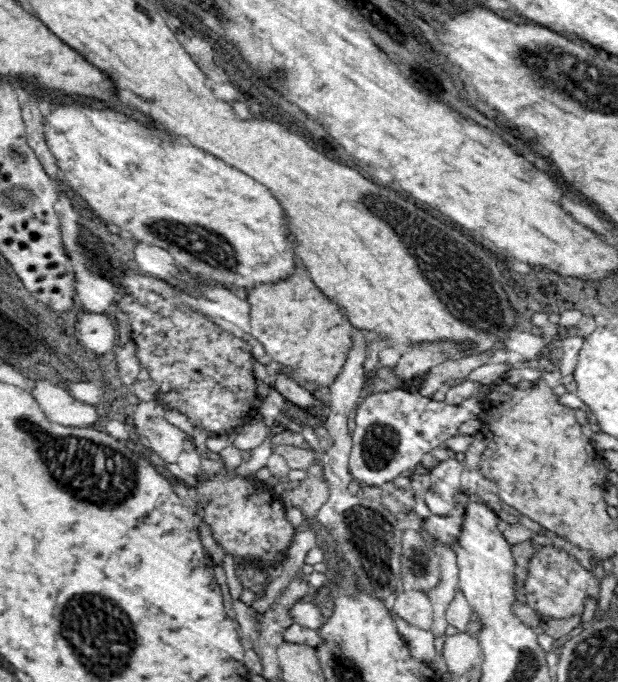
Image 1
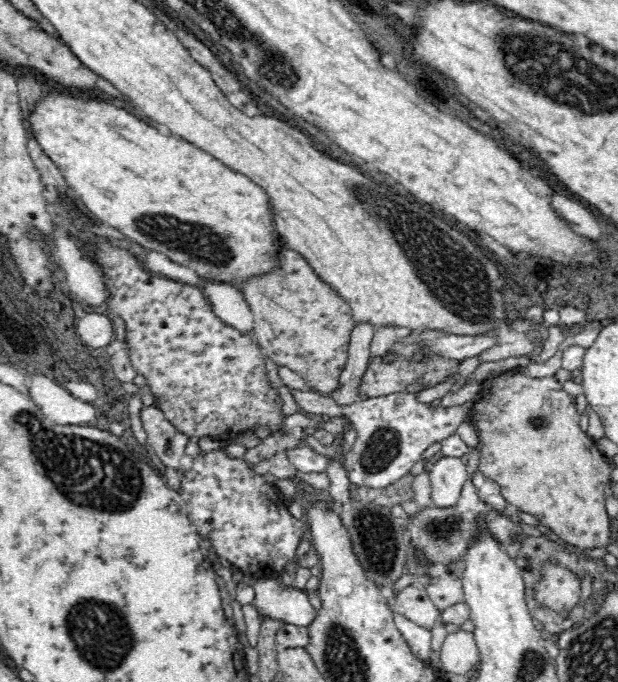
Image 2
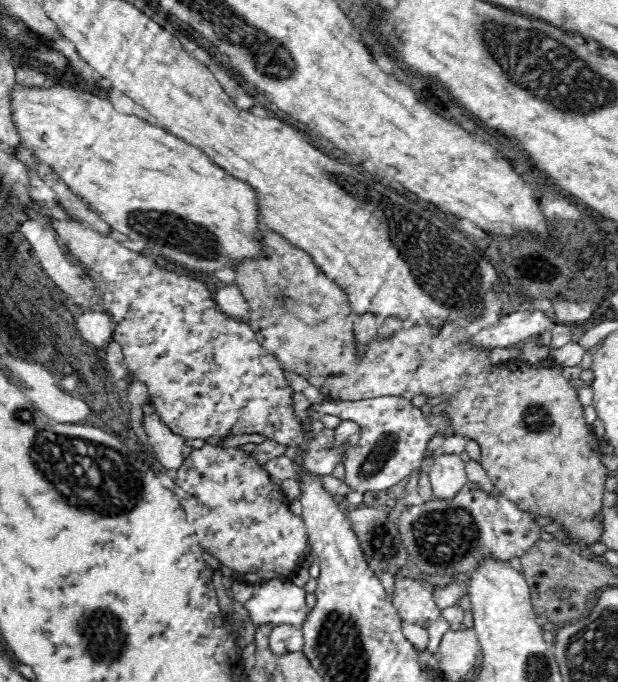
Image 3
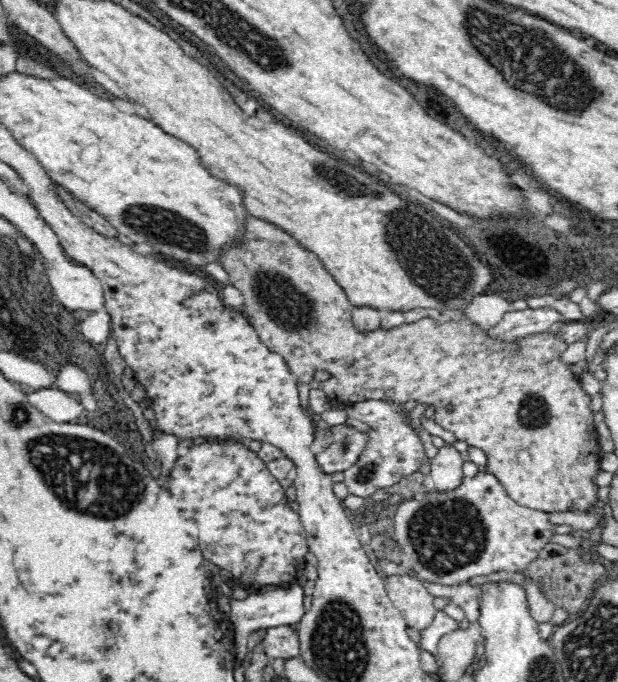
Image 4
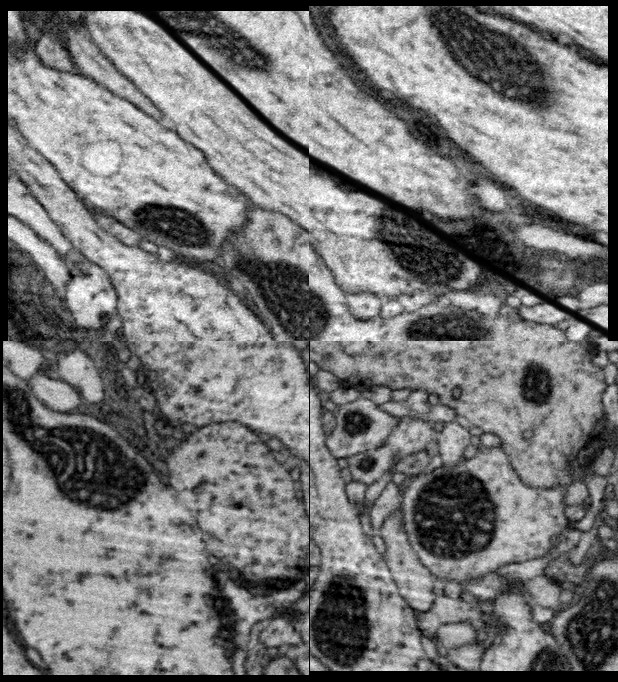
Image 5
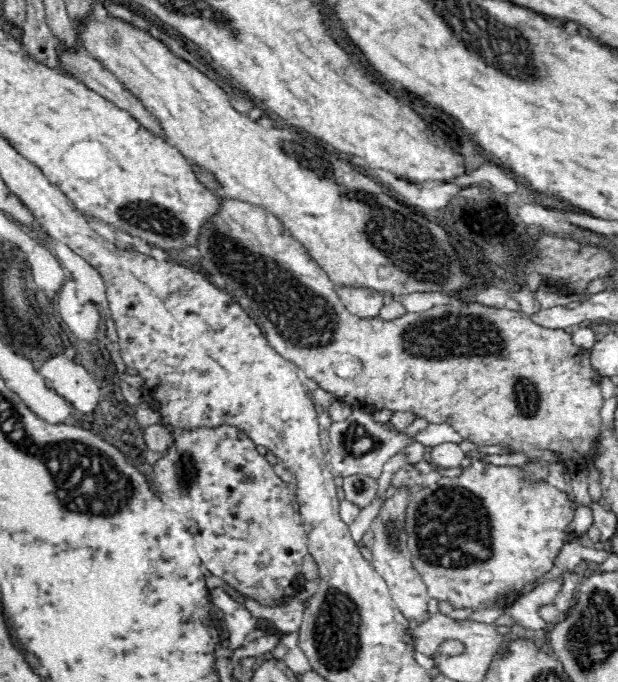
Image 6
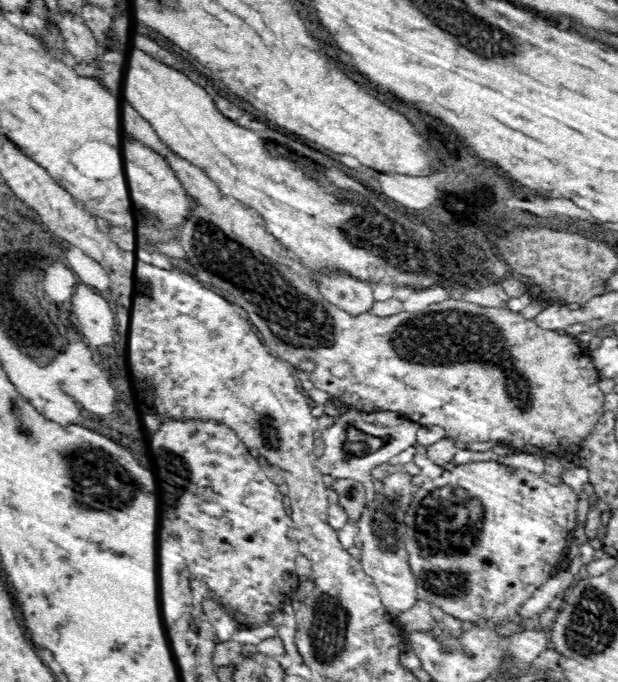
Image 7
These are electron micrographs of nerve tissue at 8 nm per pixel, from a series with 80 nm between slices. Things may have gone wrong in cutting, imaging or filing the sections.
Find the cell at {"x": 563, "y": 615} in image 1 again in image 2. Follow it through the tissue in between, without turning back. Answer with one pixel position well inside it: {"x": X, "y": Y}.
{"x": 560, "y": 590}

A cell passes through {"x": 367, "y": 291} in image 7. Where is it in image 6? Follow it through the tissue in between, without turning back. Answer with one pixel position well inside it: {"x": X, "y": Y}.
{"x": 362, "y": 301}

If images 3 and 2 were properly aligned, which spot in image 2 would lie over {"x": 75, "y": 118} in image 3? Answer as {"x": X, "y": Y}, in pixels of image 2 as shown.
{"x": 75, "y": 118}

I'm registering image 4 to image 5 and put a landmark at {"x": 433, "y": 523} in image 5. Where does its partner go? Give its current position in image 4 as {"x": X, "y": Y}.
{"x": 429, "y": 539}

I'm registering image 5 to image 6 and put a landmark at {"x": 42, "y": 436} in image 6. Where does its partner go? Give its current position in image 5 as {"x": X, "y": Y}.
{"x": 47, "y": 426}

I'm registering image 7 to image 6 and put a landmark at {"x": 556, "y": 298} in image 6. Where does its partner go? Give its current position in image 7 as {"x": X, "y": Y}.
{"x": 552, "y": 298}

